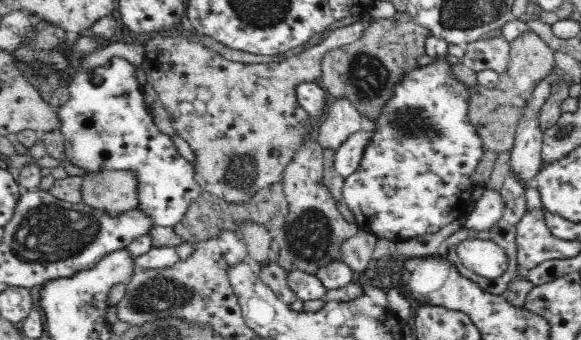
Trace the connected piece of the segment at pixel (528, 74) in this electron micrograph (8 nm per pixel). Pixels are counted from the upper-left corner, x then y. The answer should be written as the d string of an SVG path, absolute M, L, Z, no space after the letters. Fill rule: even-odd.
M532 30L525 31L519 38L510 42L511 50L509 52L509 63L506 70L499 74L499 84L495 89L488 90L482 86L469 87L470 104L468 104L468 116L470 122L476 127L478 134L483 142L483 155L480 162L476 165L474 172L471 174L471 180L474 184L482 184L490 178L494 168L494 161L499 154L510 151L515 143L515 130L518 126L518 120L522 118L524 108L527 108L528 102L531 100L532 92L536 88L536 84L546 78L552 70L554 70L554 51L548 47Z

